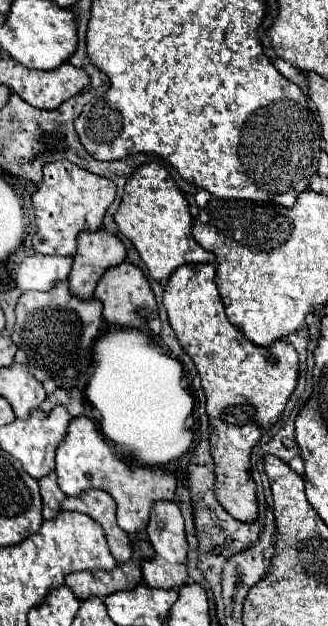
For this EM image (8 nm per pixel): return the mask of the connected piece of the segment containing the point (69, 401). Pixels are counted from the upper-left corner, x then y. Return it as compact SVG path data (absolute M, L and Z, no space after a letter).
M57 388L53 394L49 394L49 396L45 398L45 402L41 404L41 410L49 412L51 408L55 408L55 406L59 406L59 404L65 406L71 416L79 416L79 414L83 414L83 410L85 410L83 392L79 392L79 394L75 396L75 394L71 394L71 392L63 392L63 390Z

